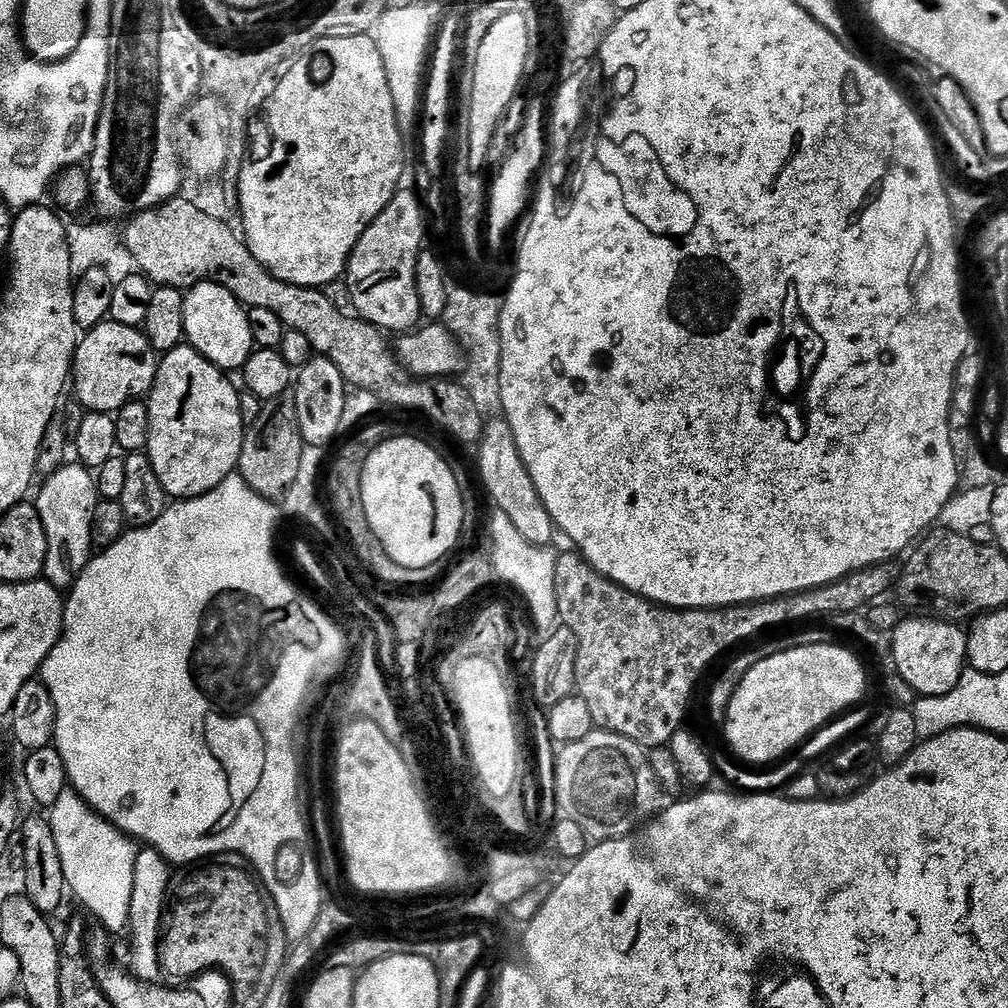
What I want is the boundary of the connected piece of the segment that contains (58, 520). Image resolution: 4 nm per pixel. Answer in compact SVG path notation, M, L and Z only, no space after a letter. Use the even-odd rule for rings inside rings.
M79 462L65 463L43 483L40 493L34 497L46 530L46 562L42 576L56 589L68 590L94 555L92 512L98 503L98 484L93 473Z

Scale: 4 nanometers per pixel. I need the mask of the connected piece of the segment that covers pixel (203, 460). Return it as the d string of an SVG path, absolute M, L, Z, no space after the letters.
M191 346L175 348L159 357L152 391L146 397L148 406L146 455L152 472L156 475L156 481L164 487L165 497L173 501L192 500L196 496L206 494L237 471L246 429L239 414L240 392L227 379L231 380Z

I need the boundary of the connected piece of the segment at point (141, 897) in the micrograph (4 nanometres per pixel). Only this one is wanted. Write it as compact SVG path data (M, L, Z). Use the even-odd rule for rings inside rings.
M151 846L139 849L135 858L133 891L130 896L130 918L128 935L131 946L128 970L140 981L157 983L162 976L160 968L159 944L164 923L168 884L171 880L172 866L163 855Z

